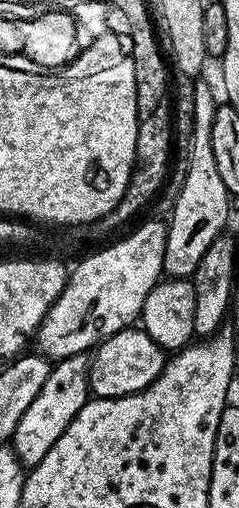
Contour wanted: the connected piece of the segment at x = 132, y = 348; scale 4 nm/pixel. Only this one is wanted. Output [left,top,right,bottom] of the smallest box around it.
[88,327,167,397]

